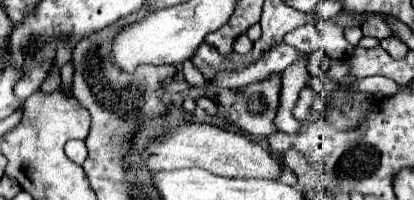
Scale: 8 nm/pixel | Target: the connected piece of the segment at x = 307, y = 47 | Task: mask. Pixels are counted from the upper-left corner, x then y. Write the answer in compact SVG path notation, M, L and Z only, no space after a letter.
M304 25L304 27L290 31L286 35L286 41L288 41L288 45L292 45L292 47L307 54L311 54L322 47L316 25Z

